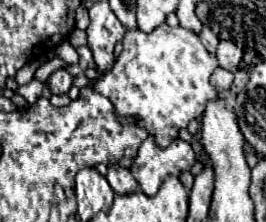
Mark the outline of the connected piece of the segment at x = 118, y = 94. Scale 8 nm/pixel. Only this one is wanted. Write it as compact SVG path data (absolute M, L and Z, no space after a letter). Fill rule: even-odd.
M168 24L158 26L150 34L146 34L142 30L126 30L126 34L122 38L122 46L124 46L124 50L122 50L120 58L116 60L116 64L112 66L112 70L106 72L104 76L100 76L98 80L86 78L86 82L92 84L92 88L96 92L106 96L116 106L120 116L136 116L138 124L144 126L156 138L158 146L168 146L178 136L178 130L186 128L190 120L200 118L206 102L216 98L216 90L210 84L210 76L212 76L214 68L218 68L216 56L206 52L206 48L202 46L200 38L194 32L190 32L182 26L172 28Z

